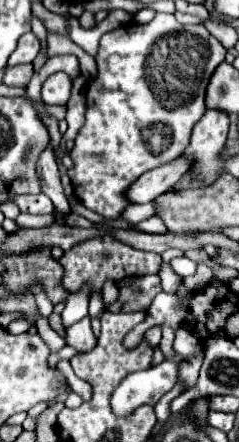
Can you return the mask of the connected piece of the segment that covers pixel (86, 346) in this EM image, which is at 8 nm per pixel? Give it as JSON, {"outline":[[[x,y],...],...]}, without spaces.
{"outline":[[[85,316],[83,320],[71,324],[67,330],[65,330],[65,344],[67,346],[73,346],[79,354],[83,352],[89,352],[95,348],[97,344],[97,338],[91,330],[91,320],[89,316]]]}

